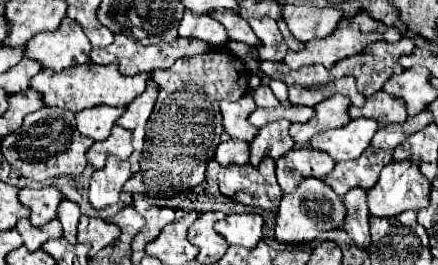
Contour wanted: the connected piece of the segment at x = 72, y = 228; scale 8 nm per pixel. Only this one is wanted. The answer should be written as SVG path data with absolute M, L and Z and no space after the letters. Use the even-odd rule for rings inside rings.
M63 199L59 203L59 213L57 213L57 219L61 221L63 225L63 237L69 241L69 243L77 243L77 223L79 223L79 205L73 203L73 201L67 201Z

